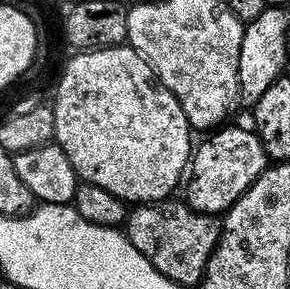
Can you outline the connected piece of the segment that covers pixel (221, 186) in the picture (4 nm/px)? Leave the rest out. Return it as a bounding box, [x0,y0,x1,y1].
[186,125,269,215]

